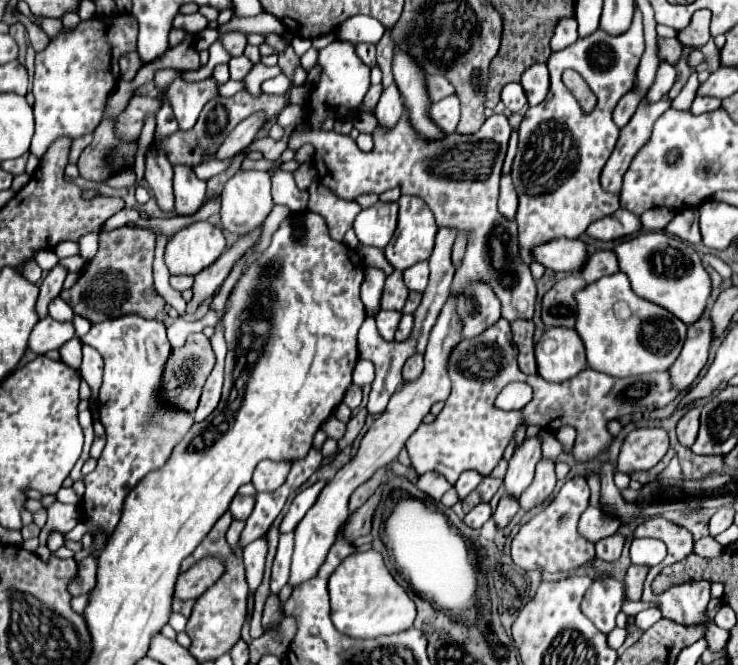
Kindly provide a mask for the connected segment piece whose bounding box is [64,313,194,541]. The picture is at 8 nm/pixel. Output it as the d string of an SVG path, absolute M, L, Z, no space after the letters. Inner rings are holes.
M134 313L120 315L116 319L94 323L86 333L84 343L94 347L104 359L104 381L98 395L98 411L106 429L106 447L96 469L88 477L81 474L83 453L69 474L73 480L83 479L86 483L86 521L66 533L66 541L80 541L86 531L94 535L96 529L104 529L106 535L110 535L120 521L126 495L146 473L166 463L170 451L182 441L188 427L194 423L192 415L174 415L172 409L166 409L156 393L162 381L164 363L172 349L162 321L150 321Z

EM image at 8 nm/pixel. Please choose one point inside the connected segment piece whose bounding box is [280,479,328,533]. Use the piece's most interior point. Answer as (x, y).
(303, 501)

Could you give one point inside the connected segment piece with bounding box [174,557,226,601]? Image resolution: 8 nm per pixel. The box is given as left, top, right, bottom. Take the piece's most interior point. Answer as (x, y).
(201, 575)

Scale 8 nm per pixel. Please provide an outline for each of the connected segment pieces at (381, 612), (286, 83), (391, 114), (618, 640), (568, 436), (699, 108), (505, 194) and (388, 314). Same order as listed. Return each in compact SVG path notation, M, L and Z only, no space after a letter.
M370 549L358 551L342 561L328 581L330 591L330 619L340 633L348 637L372 639L380 635L394 635L412 627L416 617L416 605L408 597L406 589L394 581L384 565L384 557Z
M280 73L280 75L274 77L274 79L266 79L266 81L262 83L262 91L264 91L264 93L284 95L288 89L290 89L290 79L288 79L284 73Z
M392 83L388 89L384 89L384 93L374 109L378 125L384 129L392 129L398 123L398 119L402 117L402 111L404 111L404 103L400 97L400 91Z
M612 629L610 633L608 633L608 645L612 647L612 649L618 649L622 643L624 643L624 639L626 639L626 633L628 633L628 629Z
M564 425L564 427L560 427L556 433L562 433L562 445L564 445L564 451L570 451L572 445L574 445L574 439L576 439L576 429L570 427L570 425Z
M696 97L694 103L692 103L692 113L694 115L700 115L700 113L706 113L706 111L716 111L720 107L720 99L716 97Z
M502 175L502 181L500 181L498 211L500 211L506 219L514 219L516 207L518 207L518 195L516 195L516 191L514 191L512 179L510 179L510 175Z
M378 311L376 315L376 325L378 325L378 333L382 335L384 341L394 341L394 331L400 323L402 313L396 311Z

